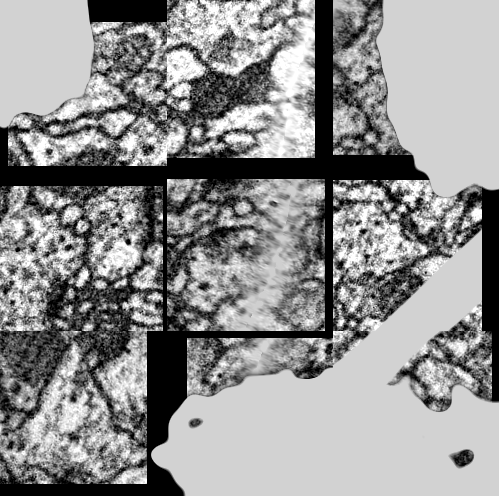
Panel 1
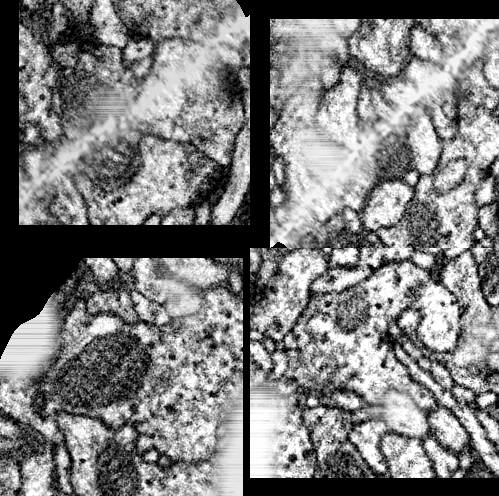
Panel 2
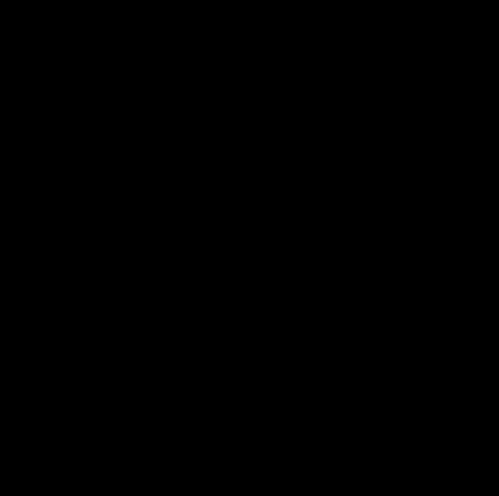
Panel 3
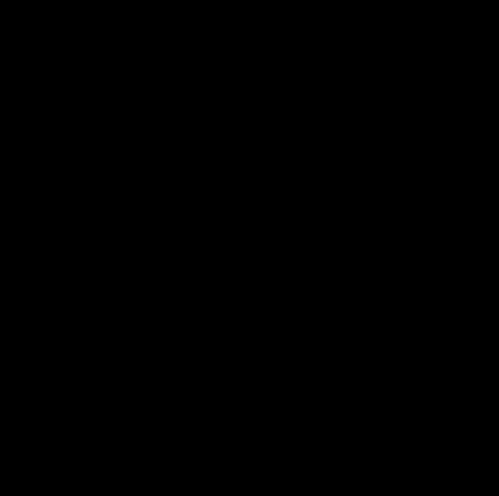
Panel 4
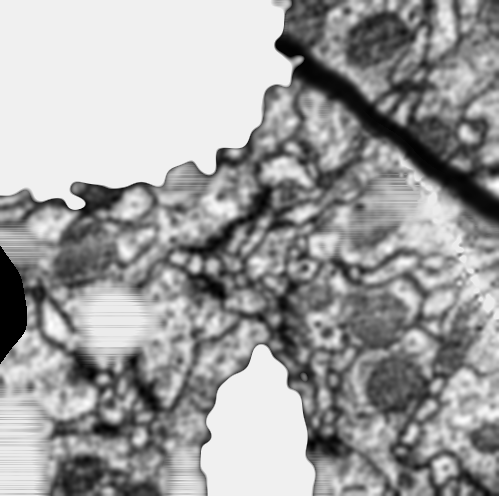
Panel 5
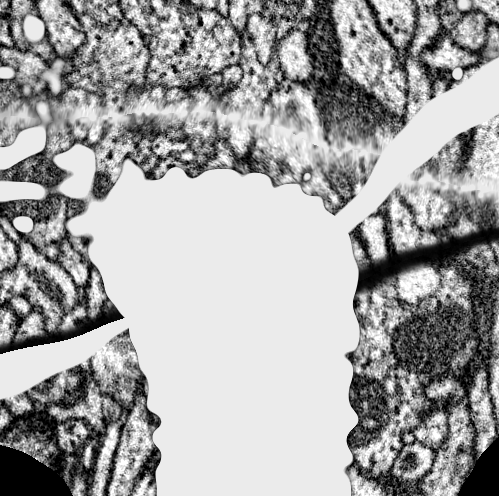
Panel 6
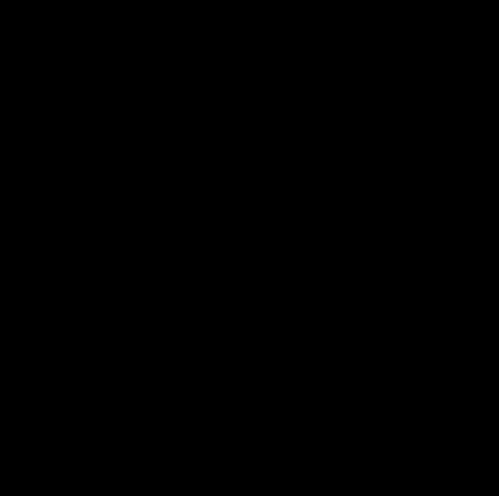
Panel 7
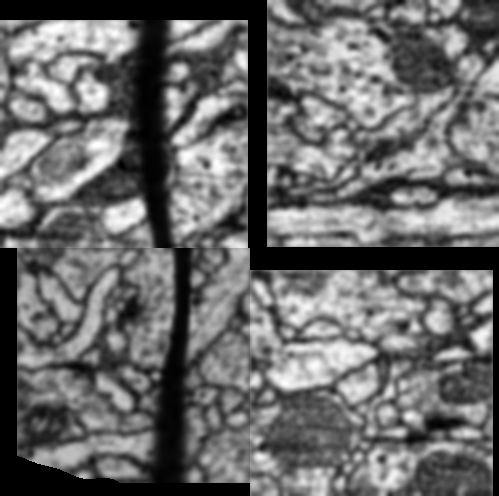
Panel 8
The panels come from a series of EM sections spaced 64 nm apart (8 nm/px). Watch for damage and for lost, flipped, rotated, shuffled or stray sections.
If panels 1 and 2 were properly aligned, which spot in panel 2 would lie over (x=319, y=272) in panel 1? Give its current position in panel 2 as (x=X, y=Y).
(x=285, y=389)

